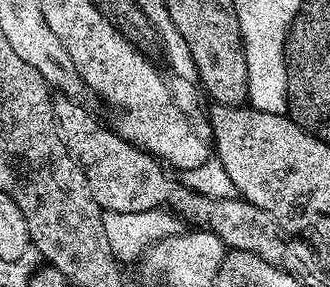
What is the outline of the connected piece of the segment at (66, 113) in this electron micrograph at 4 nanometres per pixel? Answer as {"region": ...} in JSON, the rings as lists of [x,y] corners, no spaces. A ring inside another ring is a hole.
{"region":[[[65,96],[55,97],[54,118],[58,121],[58,131],[66,141],[68,152],[80,164],[88,178],[92,196],[103,211],[147,212],[148,209],[167,206],[191,227],[210,230],[230,250],[247,250],[275,264],[283,261],[278,251],[280,223],[268,212],[256,208],[256,204],[241,196],[211,198],[203,193],[195,193],[183,184],[174,183],[166,175],[168,170],[163,163],[139,146],[125,142],[111,127],[109,130],[101,126],[82,104],[81,101]]]}

